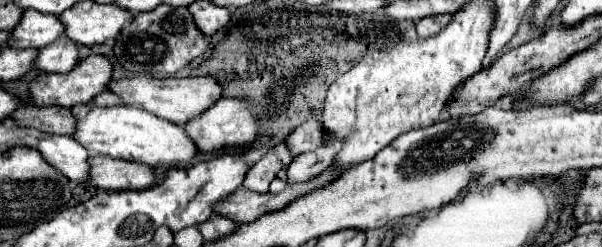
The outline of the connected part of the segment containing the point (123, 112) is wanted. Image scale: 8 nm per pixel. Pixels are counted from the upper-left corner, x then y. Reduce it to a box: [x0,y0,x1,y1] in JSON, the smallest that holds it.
[75,106,199,166]

